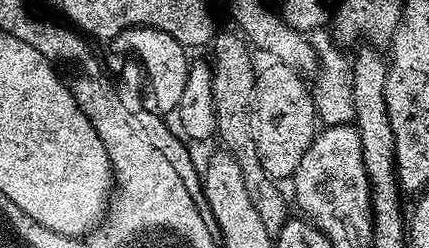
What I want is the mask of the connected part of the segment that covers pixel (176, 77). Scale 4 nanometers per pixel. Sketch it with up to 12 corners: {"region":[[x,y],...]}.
{"region":[[121,29],[112,39],[144,74],[148,105],[177,110],[192,64],[168,31]]}

